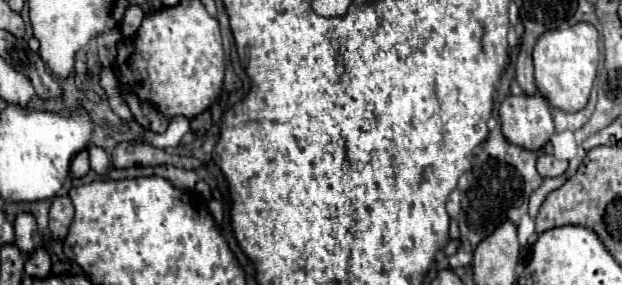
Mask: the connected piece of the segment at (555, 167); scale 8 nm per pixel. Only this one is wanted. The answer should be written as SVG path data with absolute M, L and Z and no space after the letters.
M542 155L542 157L538 159L536 167L538 167L538 173L540 173L542 177L560 177L560 175L566 171L568 161L560 161L560 159L556 159L554 155Z

